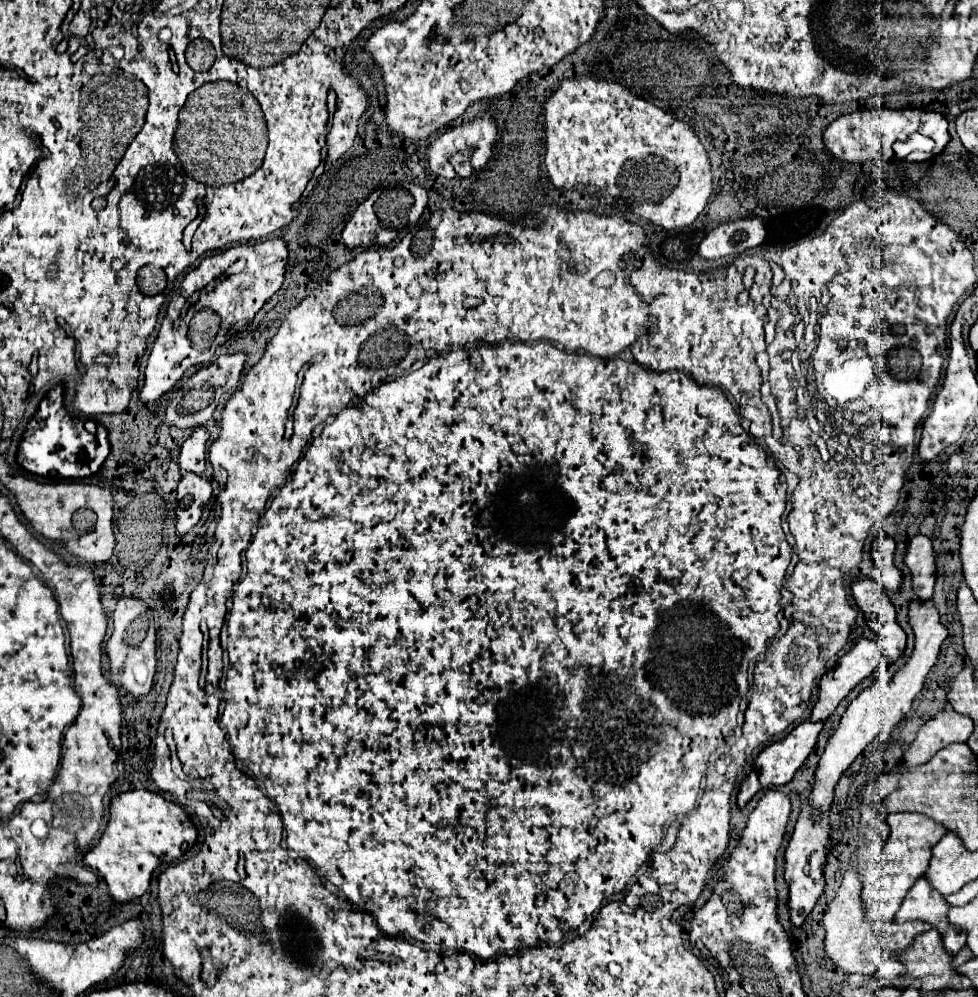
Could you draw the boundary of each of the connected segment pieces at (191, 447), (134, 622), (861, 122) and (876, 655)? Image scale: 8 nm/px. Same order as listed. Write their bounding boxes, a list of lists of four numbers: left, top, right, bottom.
[[178,428,208,474],[106,598,156,698],[824,108,950,162],[812,638,880,716]]

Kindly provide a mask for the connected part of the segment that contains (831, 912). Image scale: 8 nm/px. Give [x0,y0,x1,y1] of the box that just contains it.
[824,866,930,981]

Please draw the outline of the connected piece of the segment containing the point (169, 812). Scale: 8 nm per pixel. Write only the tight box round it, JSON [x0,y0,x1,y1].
[83,790,196,902]

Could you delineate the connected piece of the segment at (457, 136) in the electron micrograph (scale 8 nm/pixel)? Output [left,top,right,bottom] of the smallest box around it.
[428,114,496,178]

